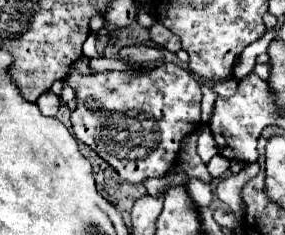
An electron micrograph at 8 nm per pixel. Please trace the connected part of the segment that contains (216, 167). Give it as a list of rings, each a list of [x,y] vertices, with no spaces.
[[[215,154],[215,156],[209,160],[207,168],[211,170],[211,176],[213,176],[213,178],[217,178],[217,176],[221,176],[221,174],[229,168],[229,160],[223,160],[223,156]]]

